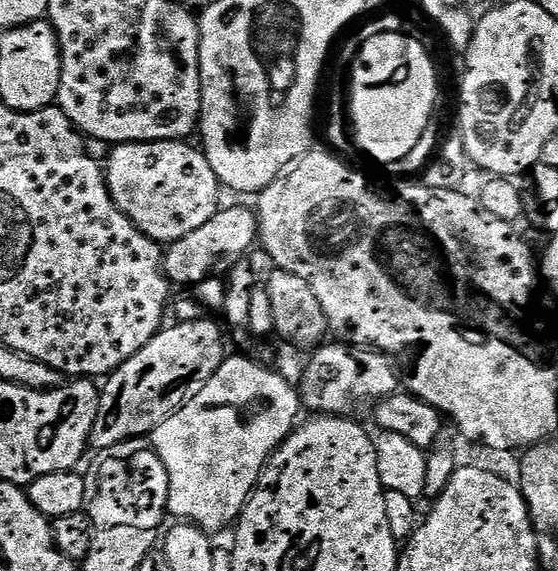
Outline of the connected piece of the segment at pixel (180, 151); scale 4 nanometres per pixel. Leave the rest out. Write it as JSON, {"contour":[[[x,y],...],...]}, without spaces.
{"contour":[[[185,141],[176,142],[123,142],[115,145],[110,154],[110,163],[105,163],[104,173],[106,185],[110,188],[112,200],[136,224],[140,232],[144,232],[152,241],[169,244],[188,236],[188,232],[196,232],[196,228],[204,228],[208,220],[218,213],[218,190],[220,183],[209,160],[201,149],[186,146]]]}

